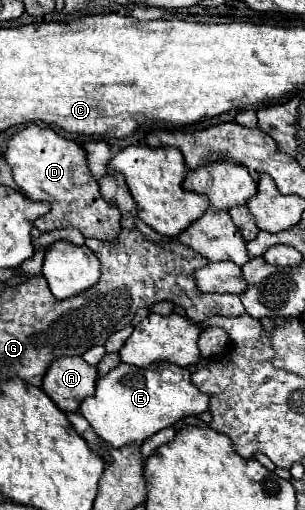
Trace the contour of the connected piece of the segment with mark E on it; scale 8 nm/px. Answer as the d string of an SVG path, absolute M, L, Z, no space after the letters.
M120 363L98 379L96 393L86 397L80 405L80 413L94 427L98 437L116 449L128 443L142 443L182 417L200 415L206 409L208 397L192 385L190 371L171 363L161 363L157 369L140 369Z

